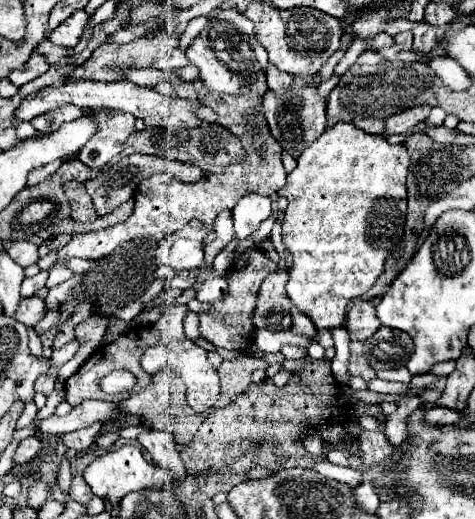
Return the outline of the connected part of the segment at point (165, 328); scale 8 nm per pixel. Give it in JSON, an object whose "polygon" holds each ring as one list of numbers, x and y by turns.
{"polygon":[[173,304,163,312,159,322,155,324,155,328,159,332,159,342,145,350,145,354,141,356,141,366,149,374,155,374,157,370,173,368,177,374,181,374,181,378,187,384,187,402,193,408,193,412,197,410,197,414,207,414,209,416,213,410,221,410,221,408,213,408,217,404,217,396,219,396,219,374,213,368,213,364,209,362,207,350,197,346,193,340,189,340,185,336,183,324,181,324,185,312,187,312,185,304]]}

